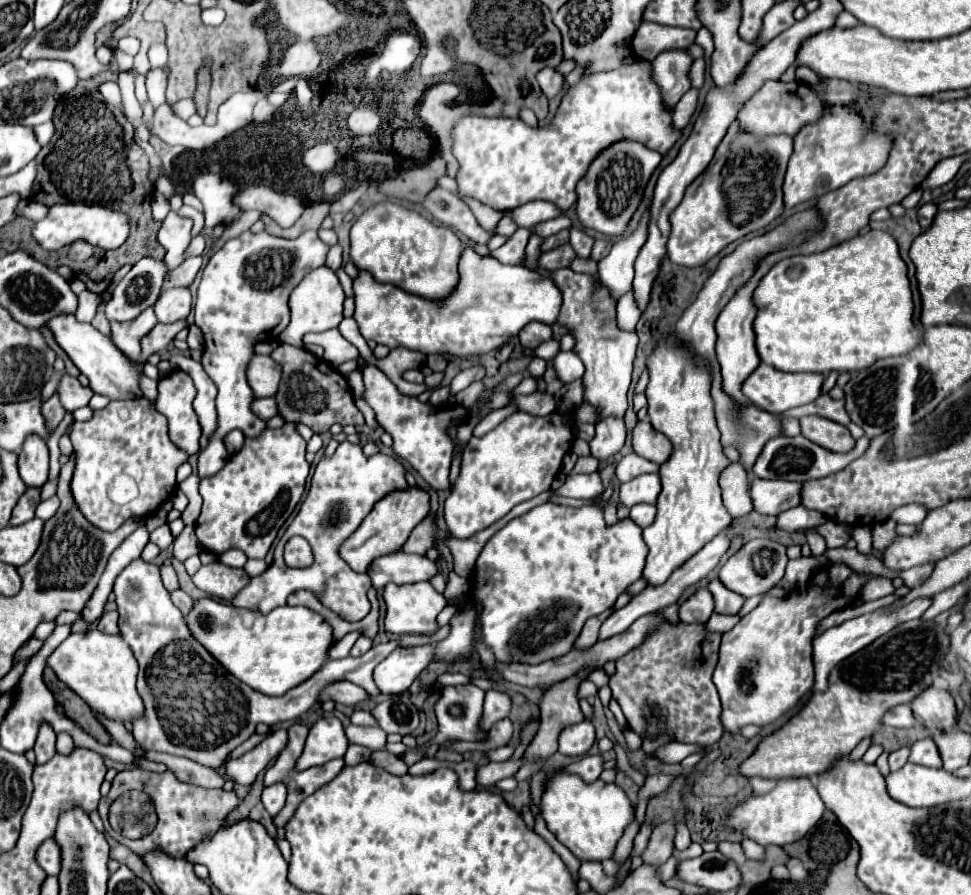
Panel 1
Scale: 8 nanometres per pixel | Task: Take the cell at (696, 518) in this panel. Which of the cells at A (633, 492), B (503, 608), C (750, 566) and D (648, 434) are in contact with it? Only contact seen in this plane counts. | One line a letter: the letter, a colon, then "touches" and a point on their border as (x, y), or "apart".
A: touches (661, 487)
B: touches (647, 551)
C: apart
D: touches (666, 437)

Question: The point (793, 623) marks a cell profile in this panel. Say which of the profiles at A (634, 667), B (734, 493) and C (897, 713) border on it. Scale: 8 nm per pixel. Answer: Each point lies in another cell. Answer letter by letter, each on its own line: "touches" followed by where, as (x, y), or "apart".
A: touches (715, 687)
B: apart
C: apart

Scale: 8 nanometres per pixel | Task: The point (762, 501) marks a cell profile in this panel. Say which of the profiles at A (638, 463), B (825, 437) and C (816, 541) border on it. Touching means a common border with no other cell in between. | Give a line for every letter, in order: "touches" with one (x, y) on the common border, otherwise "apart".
A: apart
B: apart
C: apart

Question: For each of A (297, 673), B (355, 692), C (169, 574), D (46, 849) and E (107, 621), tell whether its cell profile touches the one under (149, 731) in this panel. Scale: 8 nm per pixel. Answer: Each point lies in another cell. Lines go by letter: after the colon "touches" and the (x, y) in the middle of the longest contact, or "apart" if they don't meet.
A: touches (237, 677)
B: touches (345, 680)
C: touches (162, 580)
D: apart
E: touches (117, 621)

